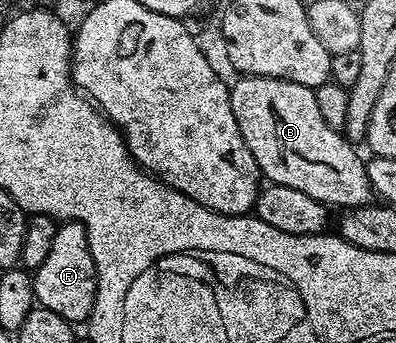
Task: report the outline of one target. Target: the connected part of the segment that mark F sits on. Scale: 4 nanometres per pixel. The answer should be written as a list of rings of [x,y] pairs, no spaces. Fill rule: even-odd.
[[[64,221],[59,224],[56,239],[48,251],[44,263],[33,270],[34,299],[41,308],[56,311],[64,320],[71,323],[89,322],[90,312],[96,303],[95,291],[98,289],[98,276],[88,247],[86,228],[78,221]]]

